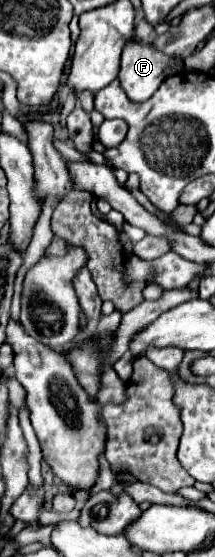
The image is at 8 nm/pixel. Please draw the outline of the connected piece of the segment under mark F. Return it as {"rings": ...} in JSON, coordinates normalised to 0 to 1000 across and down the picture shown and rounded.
{"rings":[[[609,68],[563,97],[563,158],[619,183],[674,183],[777,140],[786,122],[851,115],[842,104],[786,104],[702,79]]]}

